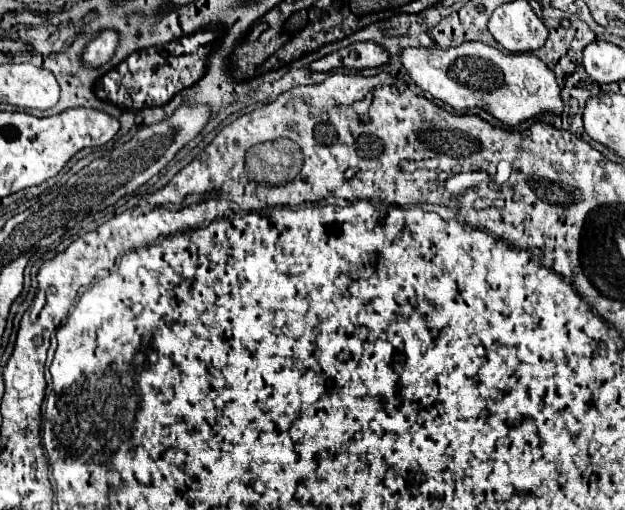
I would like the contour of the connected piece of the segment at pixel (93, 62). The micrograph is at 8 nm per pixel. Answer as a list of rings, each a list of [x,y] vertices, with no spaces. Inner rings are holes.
[[[104,30],[96,40],[92,40],[88,44],[88,48],[84,50],[84,62],[88,66],[102,66],[104,62],[108,62],[116,50],[118,44],[118,36],[112,30]]]

